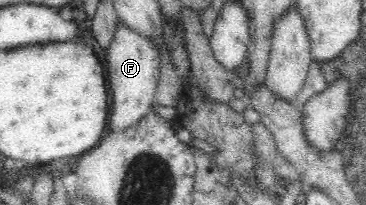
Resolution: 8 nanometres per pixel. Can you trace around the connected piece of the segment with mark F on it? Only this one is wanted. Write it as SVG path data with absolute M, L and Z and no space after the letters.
M119 22L108 46L108 79L113 109L109 112L106 133L119 131L140 120L153 106L160 78L159 48L148 37Z

